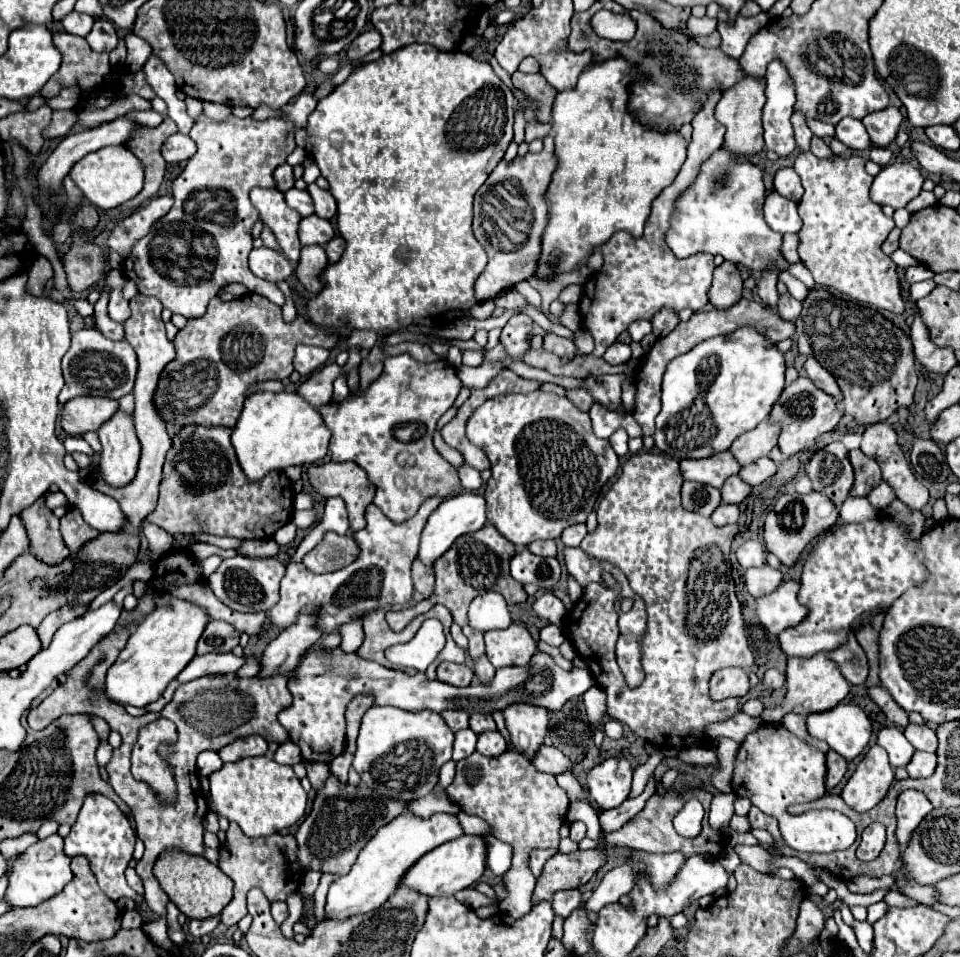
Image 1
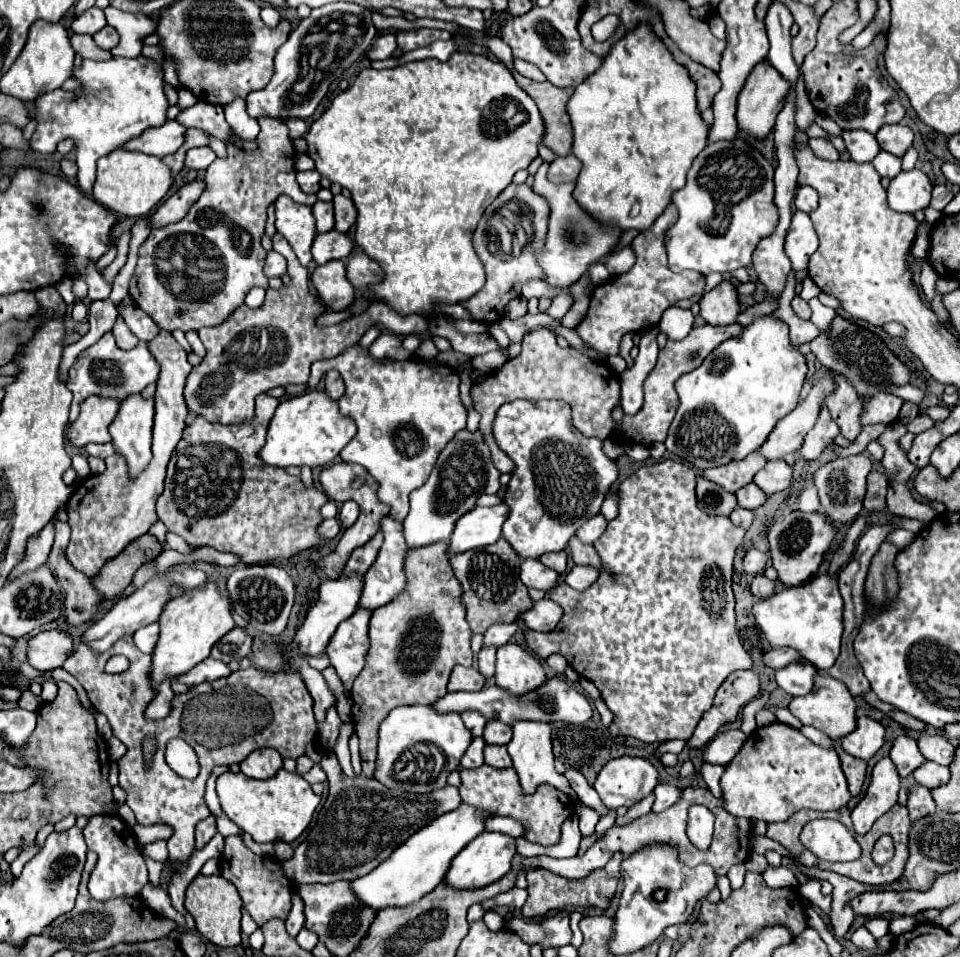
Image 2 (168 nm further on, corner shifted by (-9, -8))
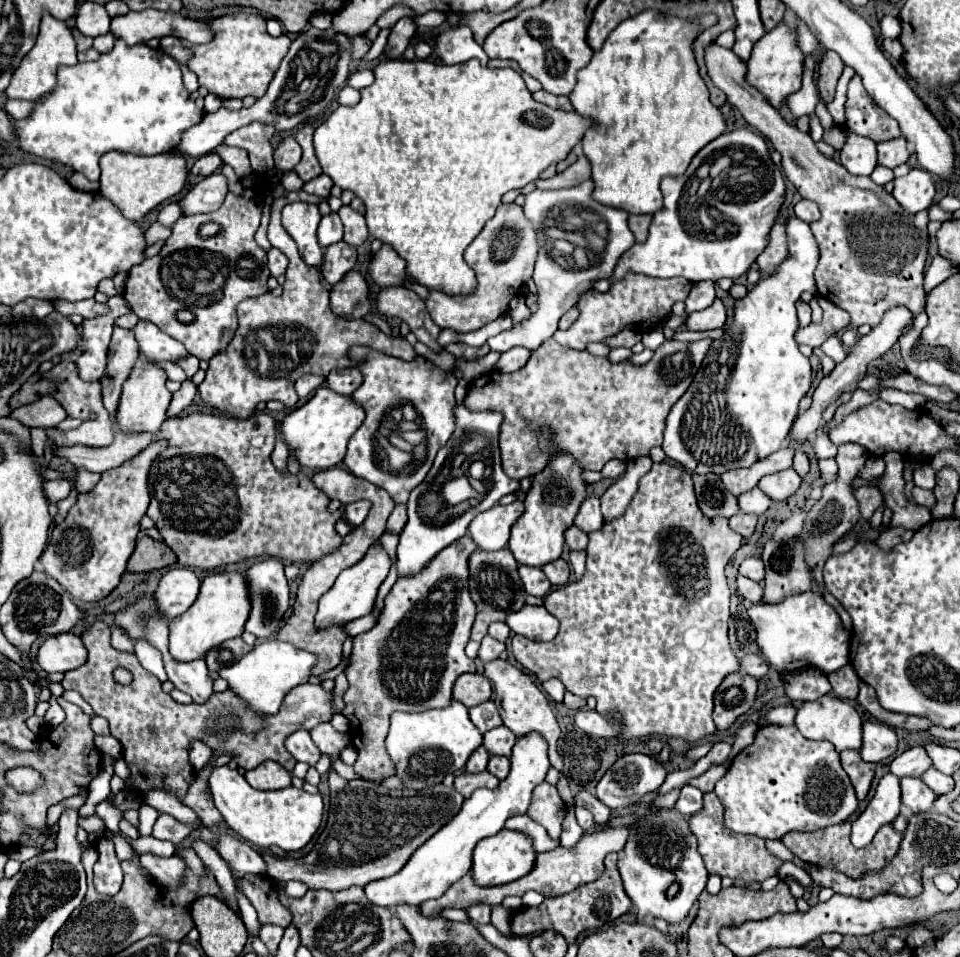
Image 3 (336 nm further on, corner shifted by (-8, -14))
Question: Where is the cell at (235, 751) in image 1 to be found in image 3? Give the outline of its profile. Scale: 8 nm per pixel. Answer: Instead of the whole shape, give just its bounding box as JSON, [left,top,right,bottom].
[244,762,290,790]

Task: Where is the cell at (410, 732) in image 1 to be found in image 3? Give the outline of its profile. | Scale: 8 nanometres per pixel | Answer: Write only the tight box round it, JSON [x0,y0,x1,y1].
[386,702,484,790]

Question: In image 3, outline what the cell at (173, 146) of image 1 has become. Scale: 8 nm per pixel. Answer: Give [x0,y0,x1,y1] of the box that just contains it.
[192,152,222,176]

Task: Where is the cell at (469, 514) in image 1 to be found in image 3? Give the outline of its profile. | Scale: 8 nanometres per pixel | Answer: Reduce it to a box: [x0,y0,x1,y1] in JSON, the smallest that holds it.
[468,500,524,550]

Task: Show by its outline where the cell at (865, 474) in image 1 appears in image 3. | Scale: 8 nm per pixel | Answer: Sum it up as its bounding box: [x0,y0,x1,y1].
[852,484,884,520]

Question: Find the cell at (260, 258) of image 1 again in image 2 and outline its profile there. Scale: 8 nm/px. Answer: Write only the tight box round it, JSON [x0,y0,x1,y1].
[265,250,287,278]

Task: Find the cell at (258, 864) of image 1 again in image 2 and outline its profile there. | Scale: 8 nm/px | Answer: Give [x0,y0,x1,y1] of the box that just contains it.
[221,834,293,926]

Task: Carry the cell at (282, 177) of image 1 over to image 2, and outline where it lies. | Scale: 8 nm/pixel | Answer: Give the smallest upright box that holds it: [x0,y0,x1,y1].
[297,170,319,194]

